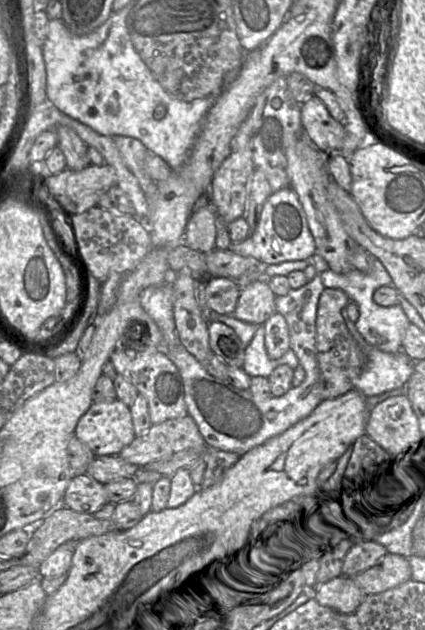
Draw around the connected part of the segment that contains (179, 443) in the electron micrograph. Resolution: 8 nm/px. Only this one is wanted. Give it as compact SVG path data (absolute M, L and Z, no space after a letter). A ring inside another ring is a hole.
M188 414L152 424L145 434L136 436L118 455L129 463L144 467L181 451L206 452L207 449L196 422Z

